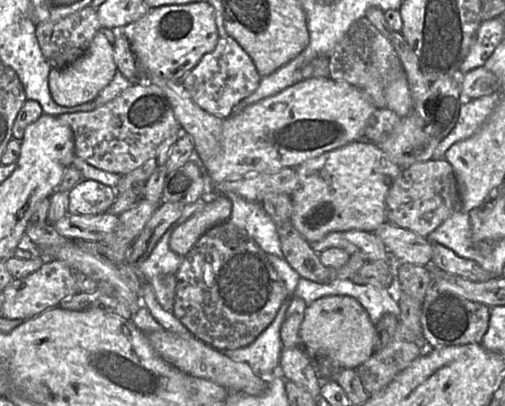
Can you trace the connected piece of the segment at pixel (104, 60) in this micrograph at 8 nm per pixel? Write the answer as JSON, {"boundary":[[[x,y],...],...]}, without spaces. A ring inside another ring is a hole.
{"boundary":[[[100,30],[82,57],[64,68],[51,68],[48,77],[50,94],[60,106],[73,107],[85,104],[99,95],[112,81],[116,72],[113,45]]]}

